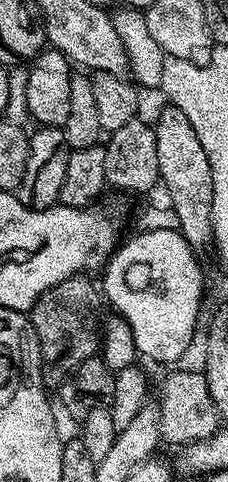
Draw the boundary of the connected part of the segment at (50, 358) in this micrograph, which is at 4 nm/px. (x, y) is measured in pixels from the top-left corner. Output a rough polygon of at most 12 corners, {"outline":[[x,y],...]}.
{"outline":[[54,284],[30,311],[40,357],[75,375],[102,346],[98,286]]}

